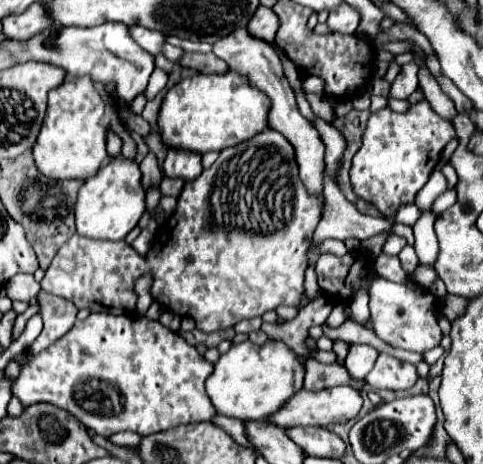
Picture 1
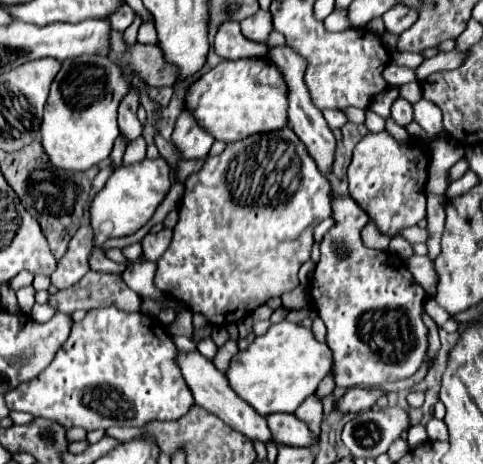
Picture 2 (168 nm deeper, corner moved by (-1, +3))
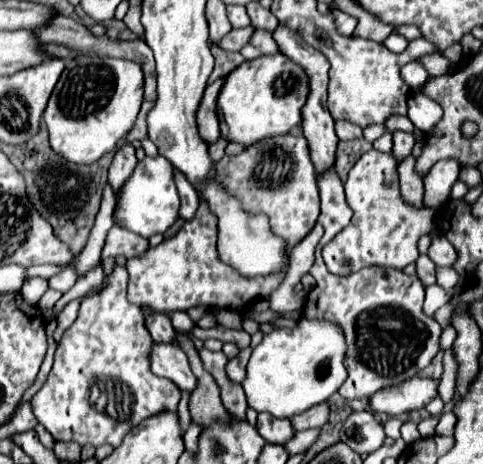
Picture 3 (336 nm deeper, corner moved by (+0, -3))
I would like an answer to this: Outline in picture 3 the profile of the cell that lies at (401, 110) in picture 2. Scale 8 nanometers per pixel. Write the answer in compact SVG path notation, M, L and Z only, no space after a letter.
M393 132L393 156L395 160L403 160L403 156L409 156L415 144L415 136L407 132Z

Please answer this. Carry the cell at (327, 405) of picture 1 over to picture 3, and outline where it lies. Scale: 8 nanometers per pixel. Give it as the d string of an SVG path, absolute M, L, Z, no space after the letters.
M415 376L411 380L405 380L403 384L379 390L369 402L375 412L399 416L425 408L435 396L439 396L439 380Z

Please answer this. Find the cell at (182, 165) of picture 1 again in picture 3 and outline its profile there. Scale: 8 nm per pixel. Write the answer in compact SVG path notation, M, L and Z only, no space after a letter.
M225 76L217 78L213 84L209 84L205 88L203 100L199 104L197 110L197 124L199 124L199 134L207 144L213 144L221 132L219 132L219 118L217 118L217 96L219 96L219 88L223 86Z

